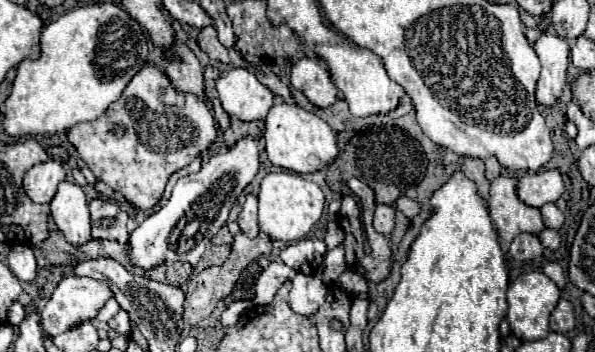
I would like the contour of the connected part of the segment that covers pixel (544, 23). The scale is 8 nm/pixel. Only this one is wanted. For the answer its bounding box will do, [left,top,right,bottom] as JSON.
[534,16,570,106]

